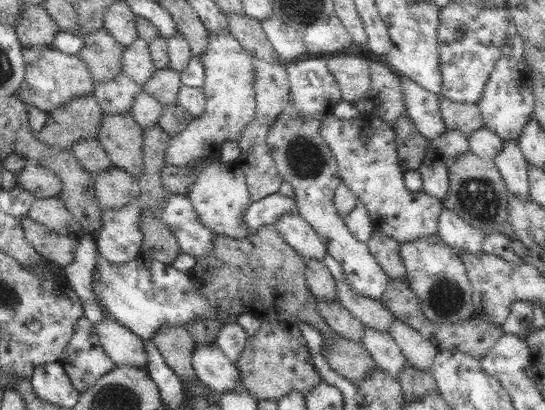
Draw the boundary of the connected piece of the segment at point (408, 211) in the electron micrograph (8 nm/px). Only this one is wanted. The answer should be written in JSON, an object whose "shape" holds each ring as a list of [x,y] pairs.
{"shape":[[[372,111],[363,113],[356,120],[340,120],[332,113],[322,119],[319,132],[335,155],[341,183],[348,186],[359,202],[368,209],[368,216],[374,232],[382,232],[400,245],[437,234],[439,216],[444,209],[443,201],[432,198],[423,190],[413,193],[413,191],[406,189],[403,180],[404,172],[397,156],[395,131],[392,124],[381,120]]]}

